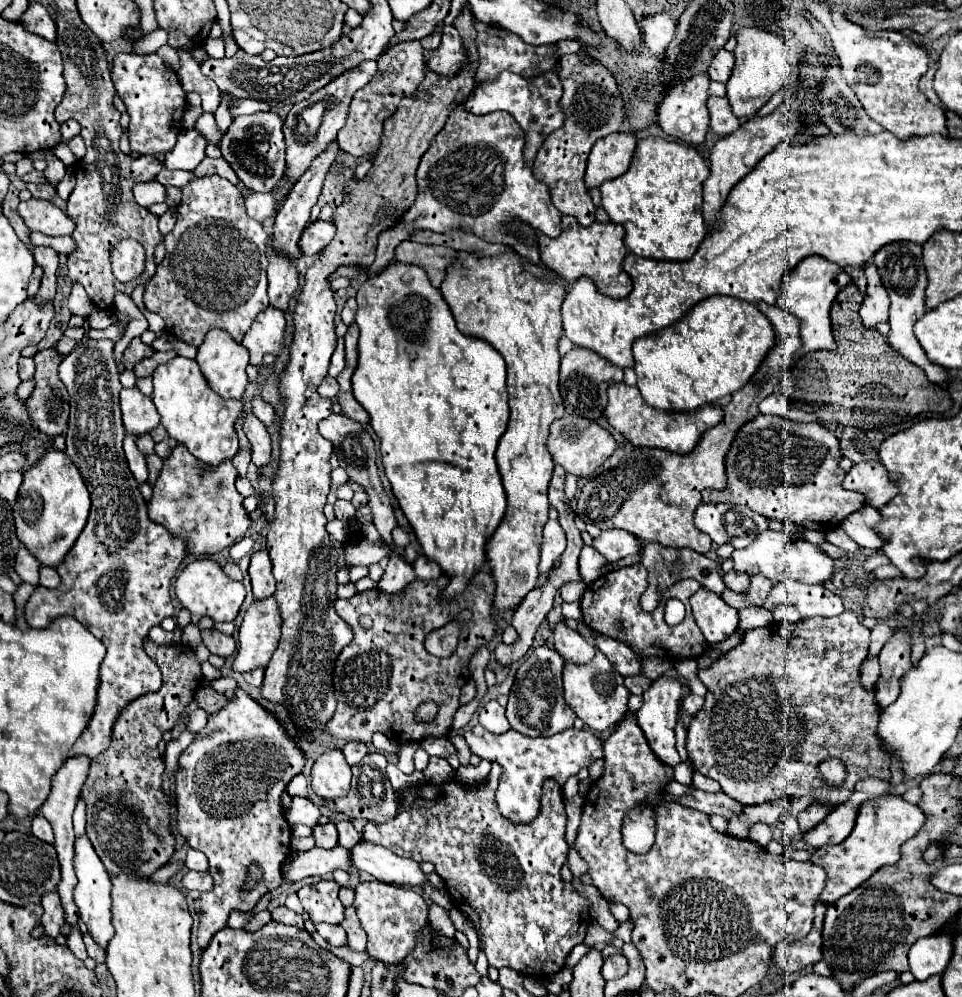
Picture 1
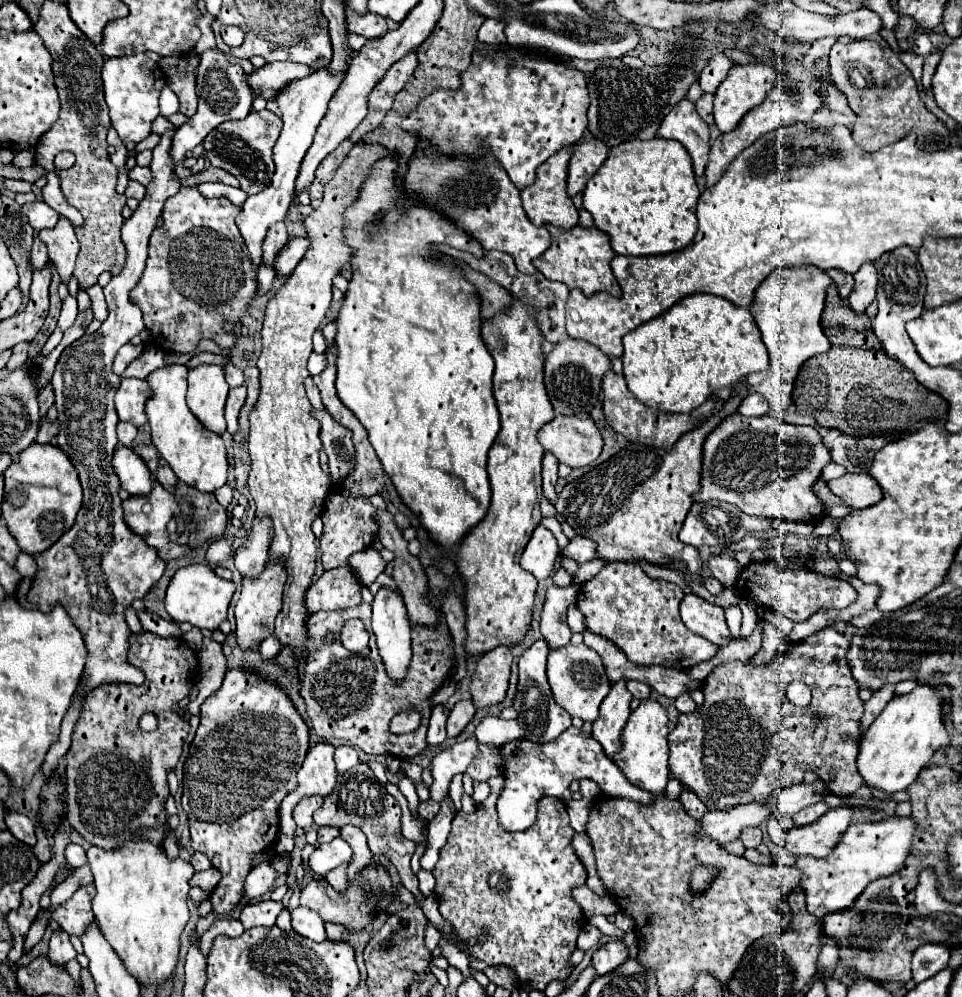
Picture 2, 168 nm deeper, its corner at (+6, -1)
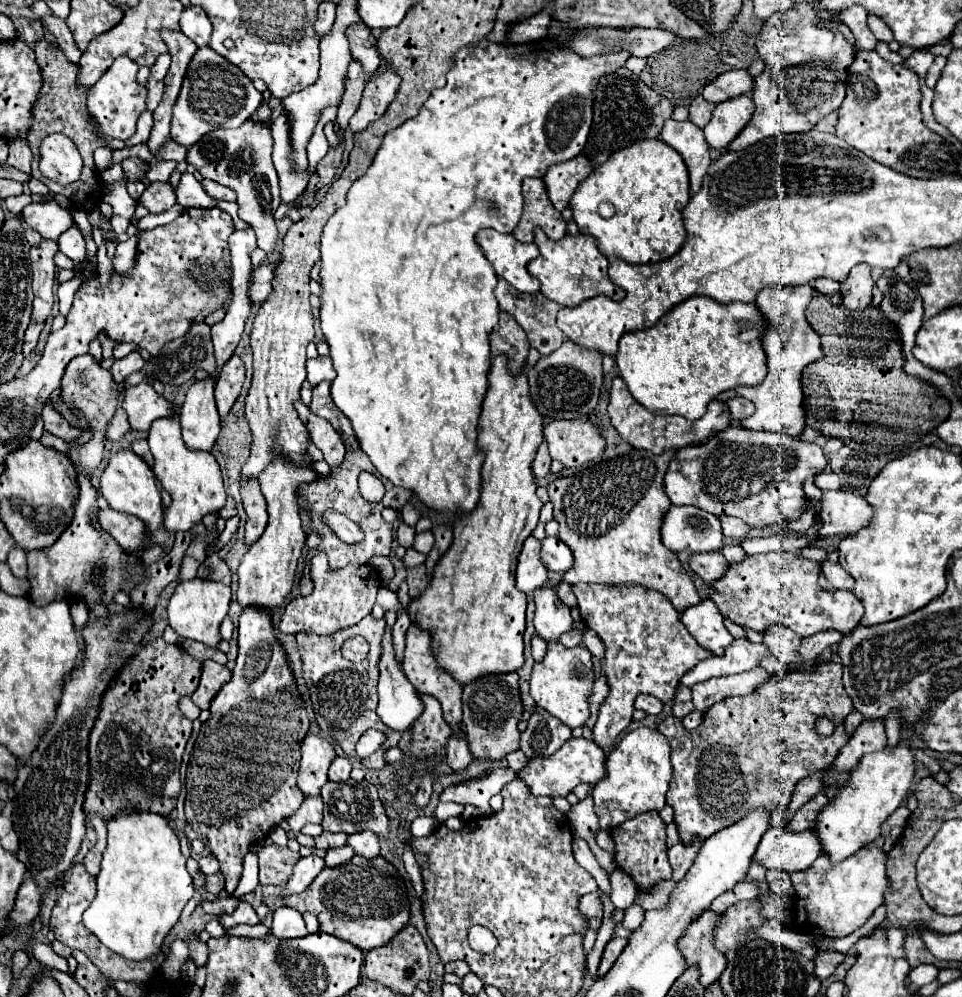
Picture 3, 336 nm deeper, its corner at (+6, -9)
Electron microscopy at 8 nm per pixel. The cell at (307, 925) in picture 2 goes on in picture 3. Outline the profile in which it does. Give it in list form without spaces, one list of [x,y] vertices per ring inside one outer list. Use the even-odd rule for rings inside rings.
[[[279,907],[273,913],[273,923],[271,923],[271,935],[279,939],[293,939],[293,937],[305,937],[305,921],[297,909],[289,907]]]

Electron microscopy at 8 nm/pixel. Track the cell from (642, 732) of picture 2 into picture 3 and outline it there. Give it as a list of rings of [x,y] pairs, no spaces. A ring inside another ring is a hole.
[[[639,727],[627,733],[617,749],[609,753],[605,771],[607,775],[595,785],[591,793],[603,831],[613,831],[617,825],[639,813],[661,811],[665,807],[665,793],[669,791],[671,783],[671,761],[669,743],[657,729]]]

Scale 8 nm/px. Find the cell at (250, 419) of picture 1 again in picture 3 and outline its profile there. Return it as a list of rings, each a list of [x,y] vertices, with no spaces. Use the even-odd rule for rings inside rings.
[[[233,355],[229,363],[225,363],[217,383],[215,383],[215,399],[219,407],[219,415],[225,417],[241,393],[241,385],[245,381],[245,369],[239,355]]]

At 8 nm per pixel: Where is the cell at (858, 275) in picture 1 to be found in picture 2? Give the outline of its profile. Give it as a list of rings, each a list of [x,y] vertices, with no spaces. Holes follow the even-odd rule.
[[[829,269],[827,273],[829,273],[829,277],[835,281],[835,285],[839,287],[839,295],[841,295],[843,299],[847,299],[849,293],[853,291],[853,275],[849,275],[849,273],[845,273],[845,271],[839,271],[839,269]]]

